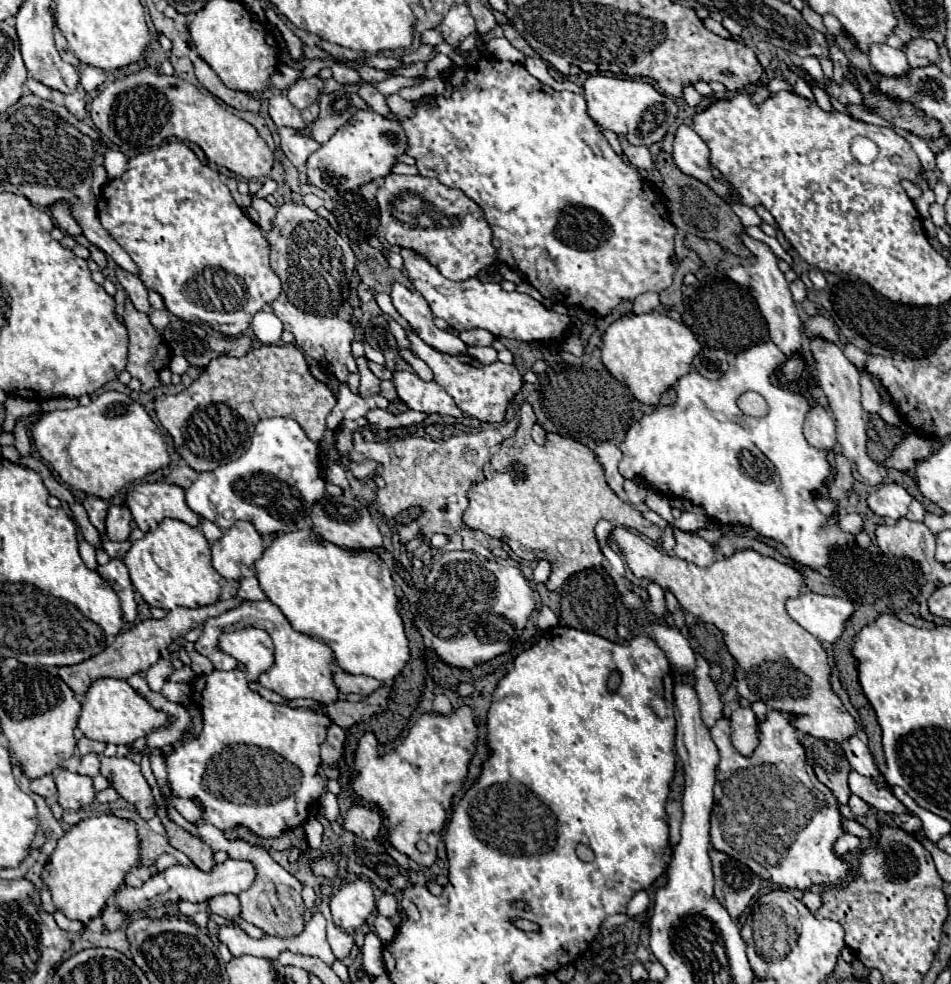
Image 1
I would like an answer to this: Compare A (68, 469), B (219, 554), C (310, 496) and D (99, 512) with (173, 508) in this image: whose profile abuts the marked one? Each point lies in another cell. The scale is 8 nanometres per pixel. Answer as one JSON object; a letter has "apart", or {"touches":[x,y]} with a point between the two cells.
{"A":{"touches":[133,484]},"B":"apart","C":{"touches":[190,508]},"D":"apart"}

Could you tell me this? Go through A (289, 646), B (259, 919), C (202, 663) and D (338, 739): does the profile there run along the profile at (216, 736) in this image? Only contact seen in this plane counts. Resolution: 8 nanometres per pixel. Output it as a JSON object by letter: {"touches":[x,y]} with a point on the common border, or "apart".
{"A":{"touches":[262,630]},"B":{"touches":[169,783]},"C":{"touches":[205,675]},"D":{"touches":[323,742]}}

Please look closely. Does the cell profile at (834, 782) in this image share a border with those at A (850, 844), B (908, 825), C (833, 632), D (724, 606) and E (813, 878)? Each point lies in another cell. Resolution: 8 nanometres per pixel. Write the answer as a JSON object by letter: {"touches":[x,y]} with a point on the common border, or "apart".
{"A":"apart","B":"apart","C":"apart","D":{"touches":[820,737]},"E":{"touches":[814,771]}}

